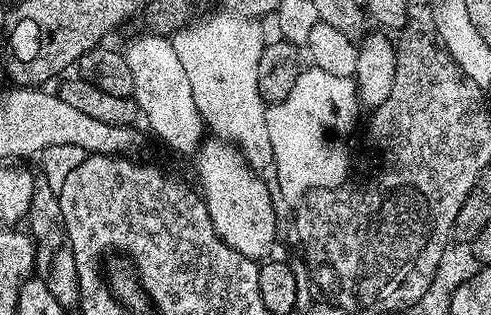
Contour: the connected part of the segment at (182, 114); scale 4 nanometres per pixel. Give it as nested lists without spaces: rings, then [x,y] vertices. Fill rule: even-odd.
[[[148,33],[145,37],[136,37],[122,52],[130,75],[134,75],[132,97],[136,108],[148,120],[152,133],[160,141],[165,141],[176,153],[195,154],[206,137],[206,126],[198,107],[194,107],[194,94],[190,92],[190,79],[186,79],[177,53],[167,36],[159,37]]]

